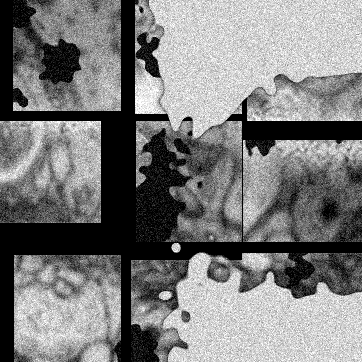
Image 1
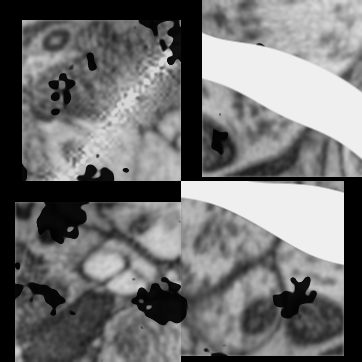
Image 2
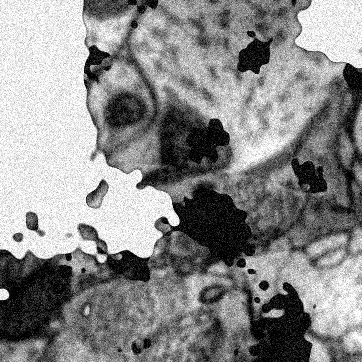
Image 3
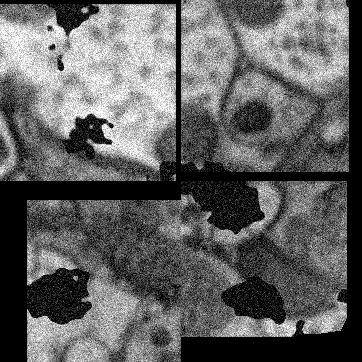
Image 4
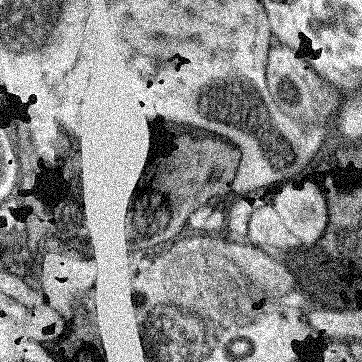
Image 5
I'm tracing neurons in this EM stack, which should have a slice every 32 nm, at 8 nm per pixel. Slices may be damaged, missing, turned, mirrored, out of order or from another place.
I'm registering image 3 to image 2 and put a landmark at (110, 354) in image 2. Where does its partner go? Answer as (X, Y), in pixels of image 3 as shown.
(67, 339)

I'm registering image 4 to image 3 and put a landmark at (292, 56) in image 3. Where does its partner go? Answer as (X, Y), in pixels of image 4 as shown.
(83, 55)

